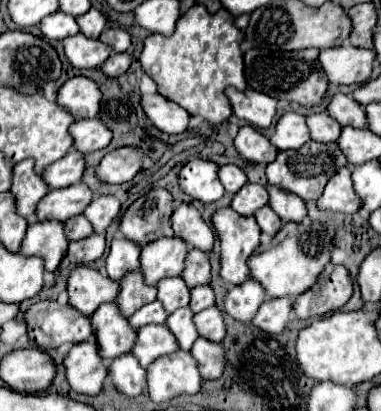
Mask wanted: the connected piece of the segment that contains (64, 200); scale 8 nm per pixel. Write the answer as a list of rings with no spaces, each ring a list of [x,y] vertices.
[[[76,183],[64,189],[52,189],[48,197],[44,197],[36,207],[38,221],[54,219],[54,221],[68,221],[74,215],[80,215],[84,207],[92,201],[92,191],[84,183]]]

